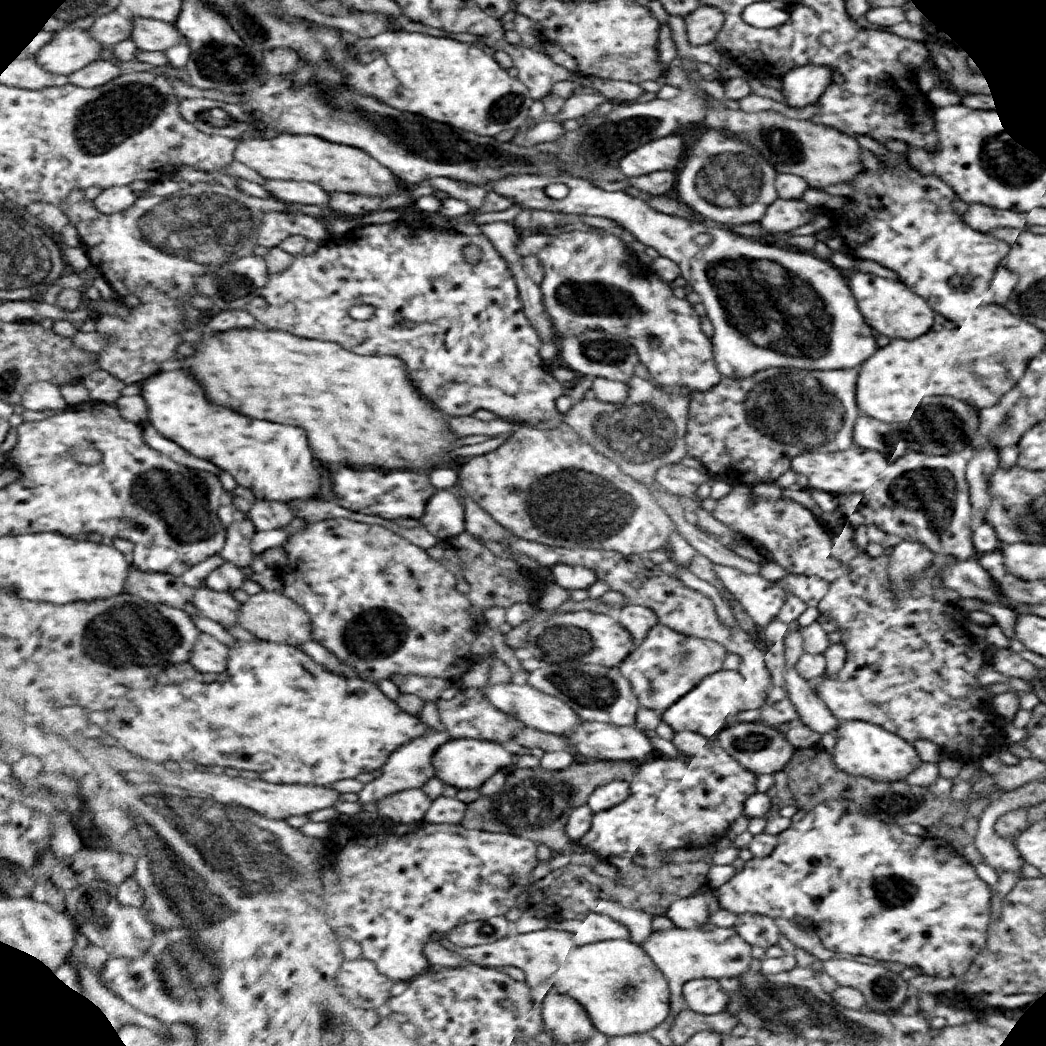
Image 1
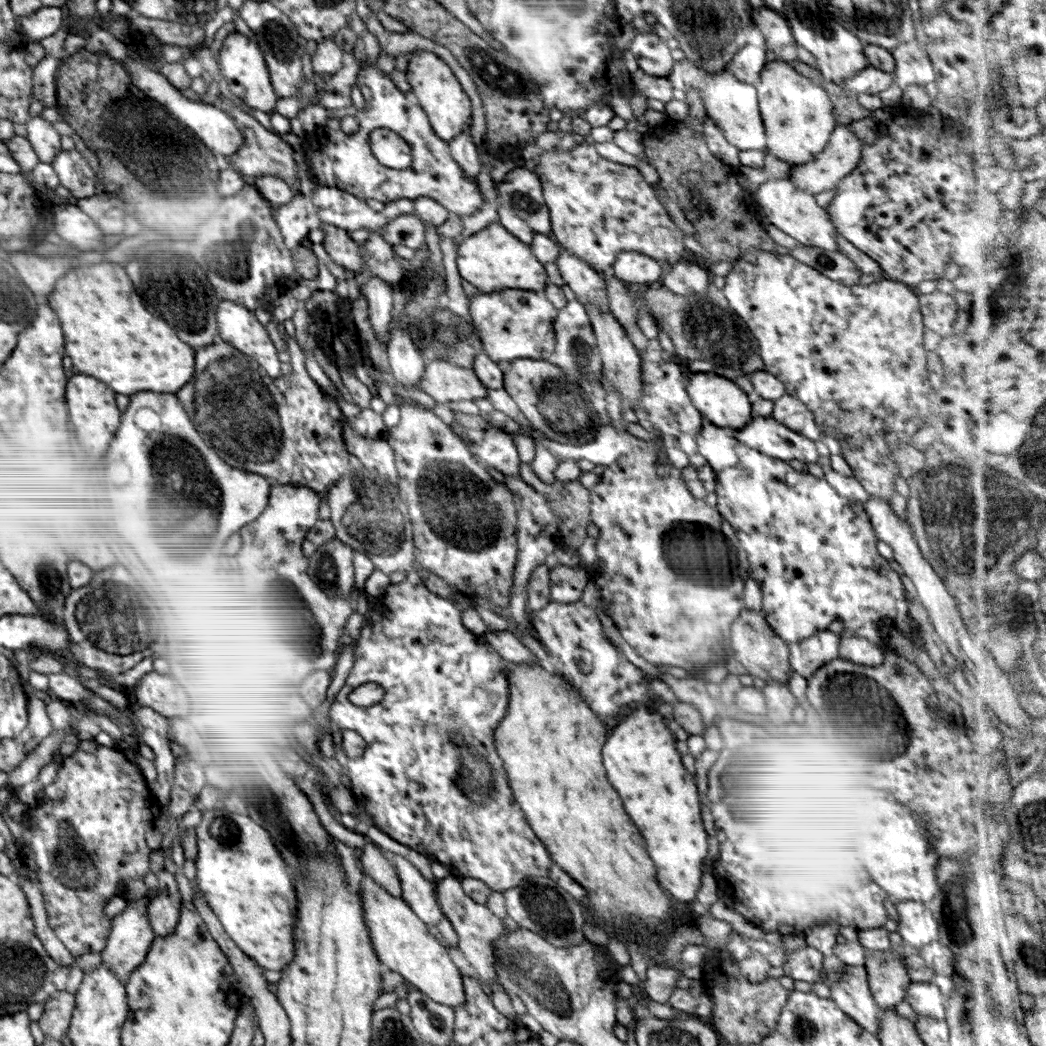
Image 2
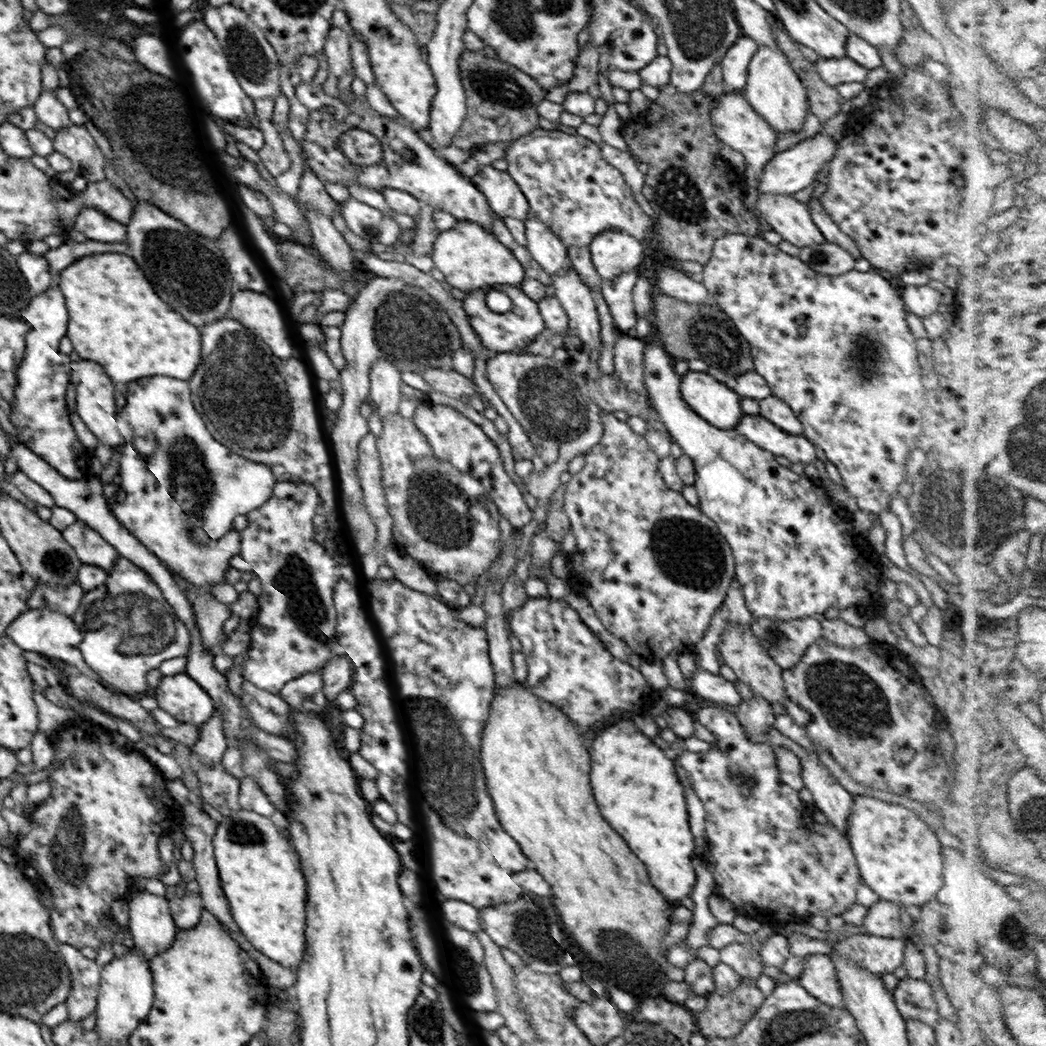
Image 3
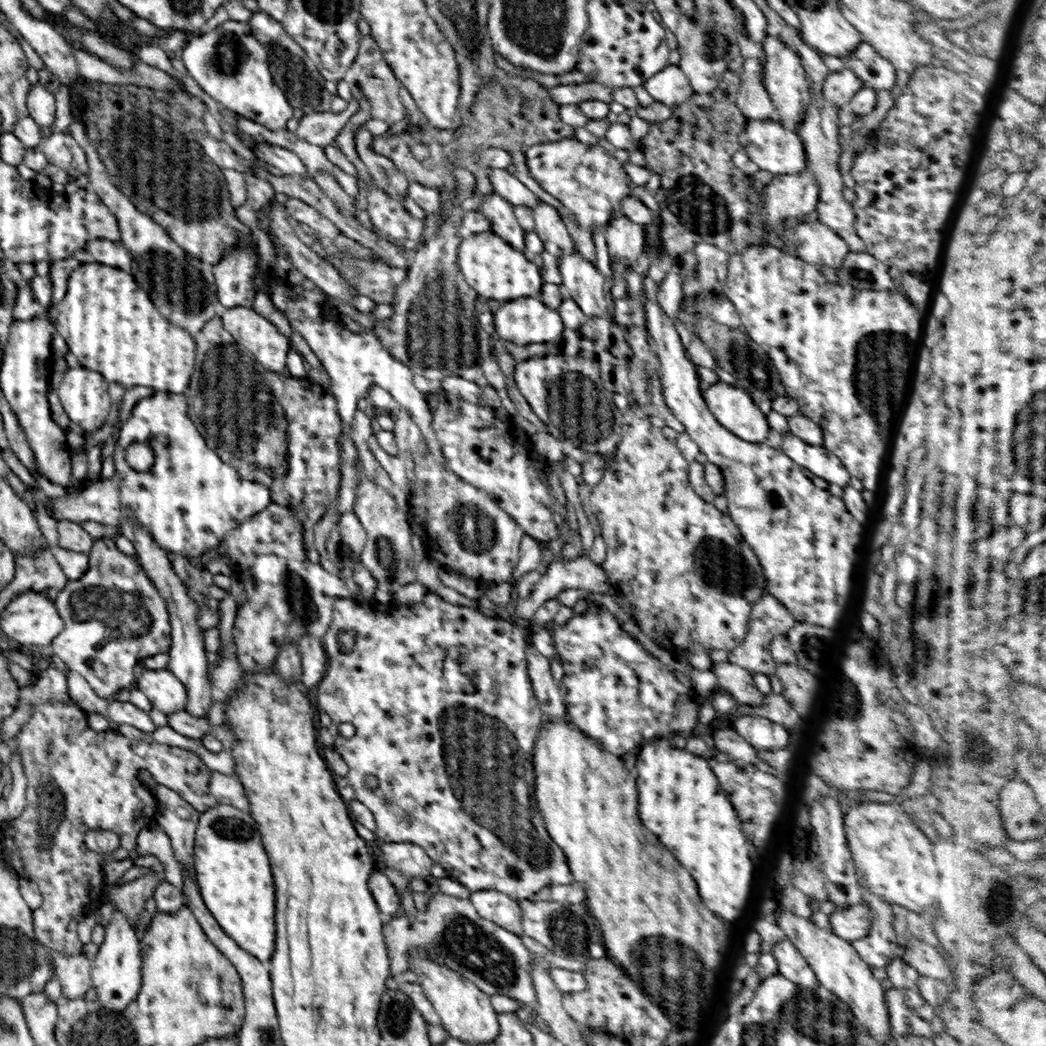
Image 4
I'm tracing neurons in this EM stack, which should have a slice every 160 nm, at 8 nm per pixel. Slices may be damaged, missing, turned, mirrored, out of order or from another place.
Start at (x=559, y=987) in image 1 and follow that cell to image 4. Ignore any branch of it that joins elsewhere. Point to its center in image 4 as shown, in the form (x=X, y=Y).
(x=785, y=78)

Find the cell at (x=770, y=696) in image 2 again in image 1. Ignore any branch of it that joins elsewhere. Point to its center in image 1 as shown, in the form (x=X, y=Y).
(x=222, y=606)

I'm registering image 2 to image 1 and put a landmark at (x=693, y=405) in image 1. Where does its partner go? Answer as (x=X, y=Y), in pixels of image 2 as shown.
(x=306, y=489)

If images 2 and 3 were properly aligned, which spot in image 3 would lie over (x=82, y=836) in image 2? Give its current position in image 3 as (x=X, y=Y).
(x=98, y=842)

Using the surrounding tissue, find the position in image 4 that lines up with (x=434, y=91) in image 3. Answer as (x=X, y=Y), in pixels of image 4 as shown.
(x=460, y=96)

